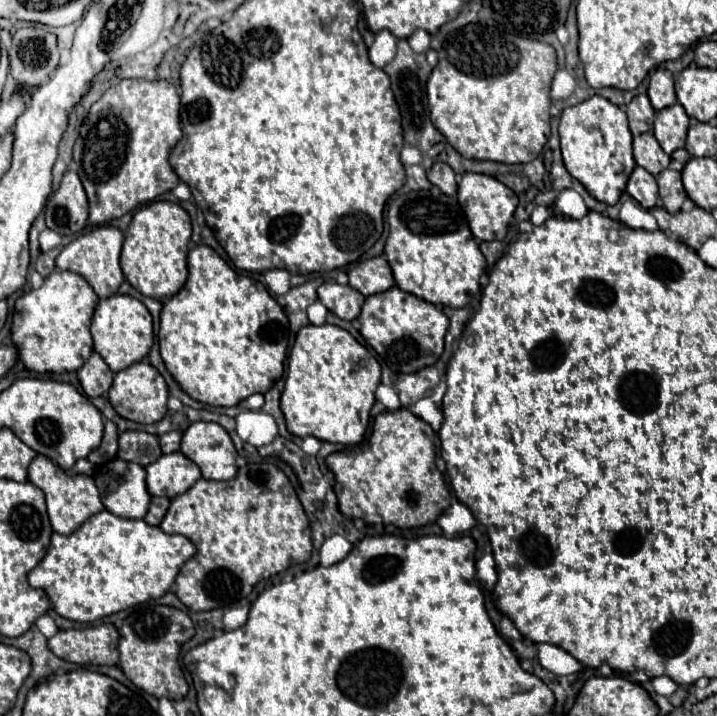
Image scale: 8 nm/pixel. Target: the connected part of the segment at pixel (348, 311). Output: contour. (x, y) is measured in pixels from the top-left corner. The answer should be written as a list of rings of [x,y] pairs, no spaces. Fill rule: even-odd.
[[[324,283],[318,289],[318,299],[340,319],[352,321],[360,315],[364,295],[360,295],[356,289],[350,285],[340,285],[340,283]]]

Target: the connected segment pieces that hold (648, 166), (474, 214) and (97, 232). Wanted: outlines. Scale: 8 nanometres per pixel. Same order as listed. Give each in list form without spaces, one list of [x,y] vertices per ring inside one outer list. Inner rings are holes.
[[[652,131],[634,137],[634,159],[640,167],[644,167],[652,175],[658,175],[670,163],[670,155],[662,151]]]
[[[464,173],[458,185],[458,203],[464,209],[470,229],[474,237],[480,241],[494,241],[494,239],[504,239],[508,231],[508,221],[514,215],[514,209],[518,205],[518,197],[512,189],[508,189],[504,183],[490,175],[482,173]]]
[[[112,225],[96,227],[90,233],[80,235],[70,245],[66,245],[56,257],[56,267],[82,275],[92,285],[92,289],[98,293],[98,297],[110,297],[118,291],[120,283],[124,281],[124,273],[120,269],[122,243],[124,243],[124,233],[118,227],[112,227]]]

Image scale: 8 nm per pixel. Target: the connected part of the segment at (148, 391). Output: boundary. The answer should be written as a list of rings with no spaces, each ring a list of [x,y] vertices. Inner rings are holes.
[[[140,361],[130,365],[128,369],[122,369],[116,373],[114,383],[110,387],[108,399],[112,403],[112,407],[116,409],[118,415],[122,415],[124,419],[136,421],[136,423],[156,423],[160,419],[164,419],[168,407],[168,385],[164,381],[164,377],[156,371],[156,367],[152,367],[148,361]]]

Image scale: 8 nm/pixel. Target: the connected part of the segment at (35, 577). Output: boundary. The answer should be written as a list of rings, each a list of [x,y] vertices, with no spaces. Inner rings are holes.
[[[100,511],[90,517],[78,531],[72,535],[54,533],[46,557],[34,567],[28,575],[32,587],[40,587],[46,591],[58,615],[78,621],[78,623],[92,623],[122,609],[134,607],[148,599],[162,597],[170,585],[174,583],[182,565],[196,553],[192,541],[184,535],[168,535],[160,527],[148,525],[142,519],[124,519],[116,517],[110,511]]]

